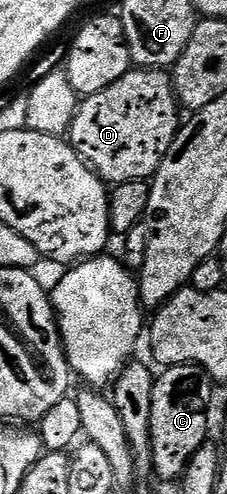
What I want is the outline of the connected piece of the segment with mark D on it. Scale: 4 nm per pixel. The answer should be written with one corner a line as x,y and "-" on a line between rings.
133,67
126,75
122,75
122,79
118,79
118,83
110,83
110,87
83,98
77,104
66,140
75,153
96,170
101,181
112,185
148,181
156,174
170,143
176,138
176,130
182,124
180,113
182,109
176,100
176,92
172,90
171,76
165,70

